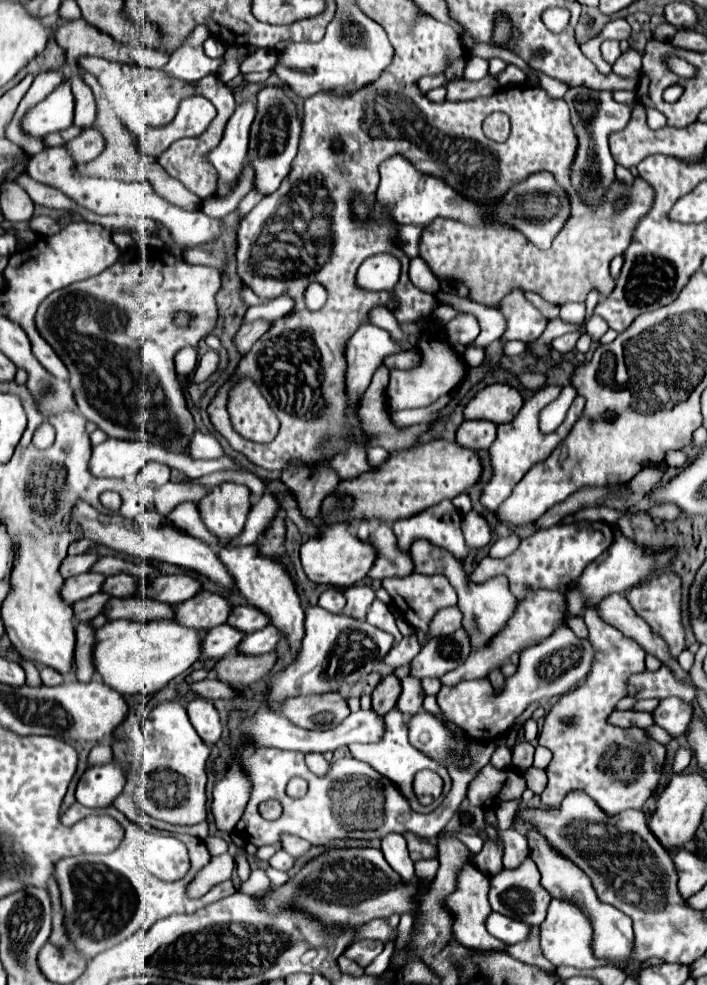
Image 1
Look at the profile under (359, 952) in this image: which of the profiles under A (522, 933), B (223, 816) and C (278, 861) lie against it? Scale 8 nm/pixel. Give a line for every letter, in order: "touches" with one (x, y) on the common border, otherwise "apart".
A: apart
B: apart
C: apart

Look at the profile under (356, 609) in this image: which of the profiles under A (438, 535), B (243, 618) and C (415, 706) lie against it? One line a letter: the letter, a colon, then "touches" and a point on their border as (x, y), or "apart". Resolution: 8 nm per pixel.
A: apart
B: apart
C: apart

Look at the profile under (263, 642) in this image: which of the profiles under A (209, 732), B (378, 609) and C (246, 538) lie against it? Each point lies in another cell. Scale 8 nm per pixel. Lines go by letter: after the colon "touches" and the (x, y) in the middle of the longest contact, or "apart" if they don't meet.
A: apart
B: apart
C: apart

